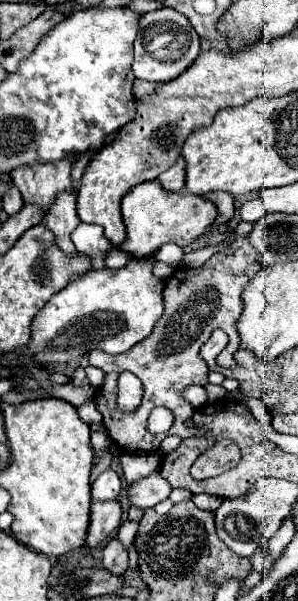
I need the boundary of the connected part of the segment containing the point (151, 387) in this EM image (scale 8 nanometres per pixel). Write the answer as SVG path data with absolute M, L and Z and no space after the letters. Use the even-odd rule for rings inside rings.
M239 237L233 241L233 245L221 253L215 253L205 265L197 269L185 269L179 267L167 281L165 281L165 313L155 323L153 333L133 345L129 351L119 355L109 355L101 349L95 349L89 353L89 363L103 369L107 373L105 383L97 391L97 409L107 417L105 427L109 437L117 443L118 447L129 453L156 452L160 449L161 442L171 435L179 435L181 439L201 435L203 431L197 425L187 425L187 421L193 415L193 407L183 399L183 389L187 385L207 385L207 363L203 357L199 357L199 349L205 345L213 329L223 329L229 337L229 343L233 343L234 351L240 347L240 337L237 333L237 321L243 311L243 291L249 285L253 277L253 269L261 269L263 261L261 255L251 247L247 237ZM123 371L131 371L143 381L145 393L139 409L135 413L121 413L115 409L115 397L117 397L117 377ZM153 407L169 407L175 413L175 425L167 431L151 435L145 429L147 417Z

